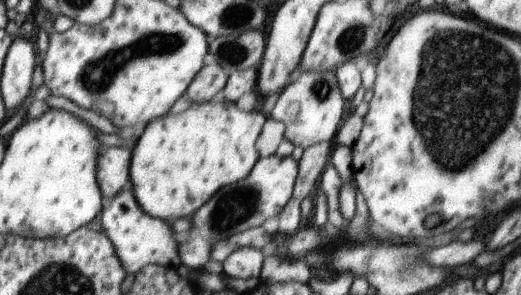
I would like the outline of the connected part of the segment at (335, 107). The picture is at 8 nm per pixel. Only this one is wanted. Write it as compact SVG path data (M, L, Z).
M330 71L303 72L280 92L269 116L283 124L284 139L289 140L293 147L299 146L305 150L313 144L331 142L341 122L343 108L345 99Z

